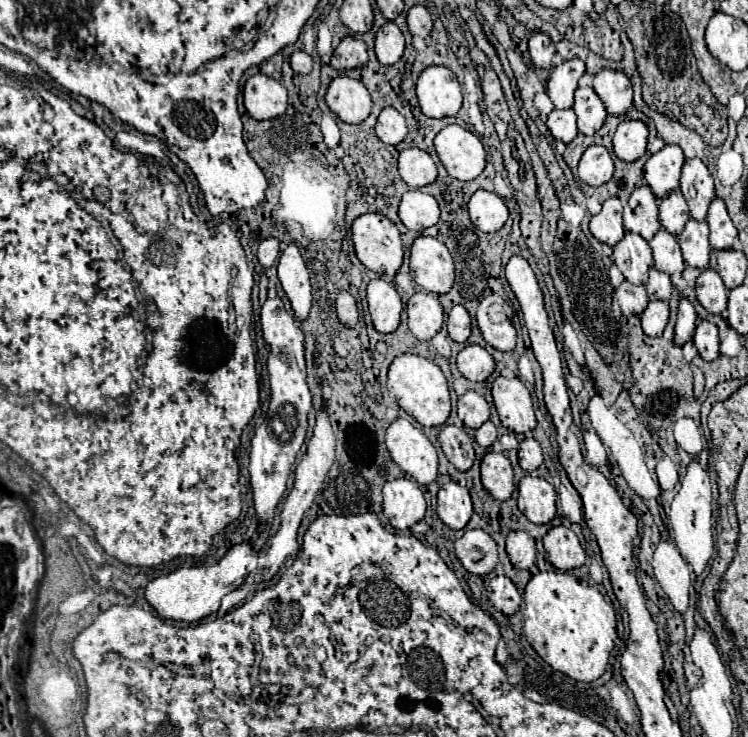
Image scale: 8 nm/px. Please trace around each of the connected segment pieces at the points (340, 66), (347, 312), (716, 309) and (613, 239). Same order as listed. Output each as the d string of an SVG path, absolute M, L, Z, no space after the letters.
M346 36L342 38L342 42L338 44L338 48L332 54L332 68L336 70L348 70L348 68L360 68L368 62L368 52L366 52L366 44L360 38L354 36Z
M340 292L338 294L338 300L336 300L336 312L338 312L338 318L342 324L346 326L354 326L358 322L358 304L354 300L354 296L350 292Z
M704 270L696 280L696 296L700 304L714 314L722 314L728 302L728 288L716 270Z
M608 198L602 206L602 212L596 214L590 220L590 232L600 242L606 242L610 246L618 244L624 236L624 224L622 224L622 202L618 198Z

